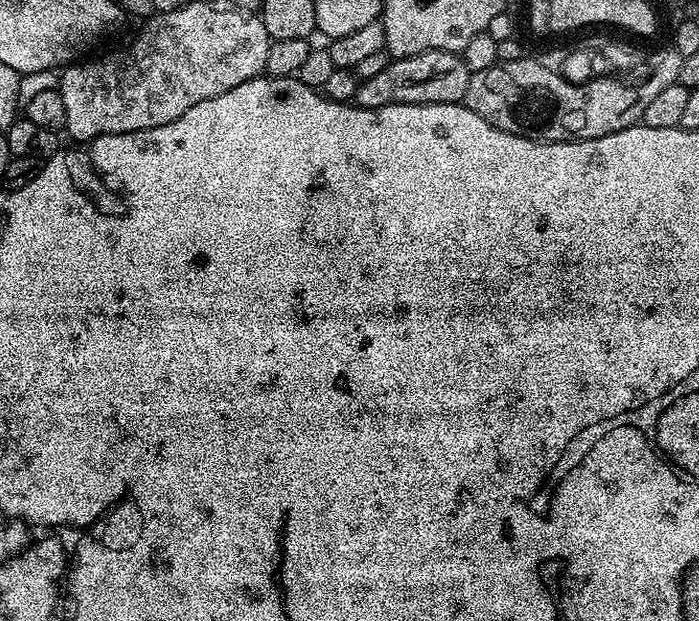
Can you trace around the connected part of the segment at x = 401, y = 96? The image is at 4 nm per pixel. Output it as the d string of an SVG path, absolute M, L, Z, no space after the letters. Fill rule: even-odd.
M426 50L410 58L393 58L390 66L376 77L361 80L354 104L358 108L381 108L391 104L458 104L463 101L471 77L463 55L446 50Z

